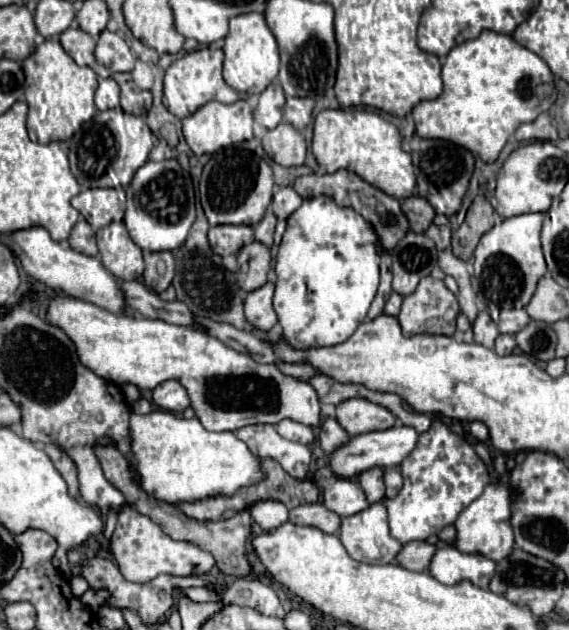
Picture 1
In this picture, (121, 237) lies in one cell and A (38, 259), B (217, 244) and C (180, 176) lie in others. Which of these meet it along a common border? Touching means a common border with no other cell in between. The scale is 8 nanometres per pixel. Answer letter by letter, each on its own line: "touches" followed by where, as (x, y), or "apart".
A: touches (107, 268)
B: apart
C: touches (131, 238)

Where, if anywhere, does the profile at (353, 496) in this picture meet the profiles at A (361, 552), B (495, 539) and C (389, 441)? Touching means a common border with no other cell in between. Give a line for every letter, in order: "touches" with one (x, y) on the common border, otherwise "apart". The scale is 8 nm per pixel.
A: touches (357, 512)
B: apart
C: touches (336, 474)

